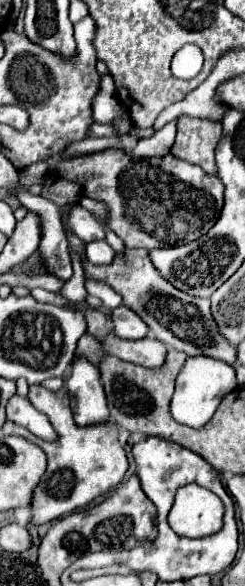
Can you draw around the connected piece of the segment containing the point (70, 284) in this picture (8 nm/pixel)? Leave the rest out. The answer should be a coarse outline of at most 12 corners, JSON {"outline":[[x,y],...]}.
{"outline":[[70,251],[74,274],[60,295],[72,302],[85,301],[82,260]]}

